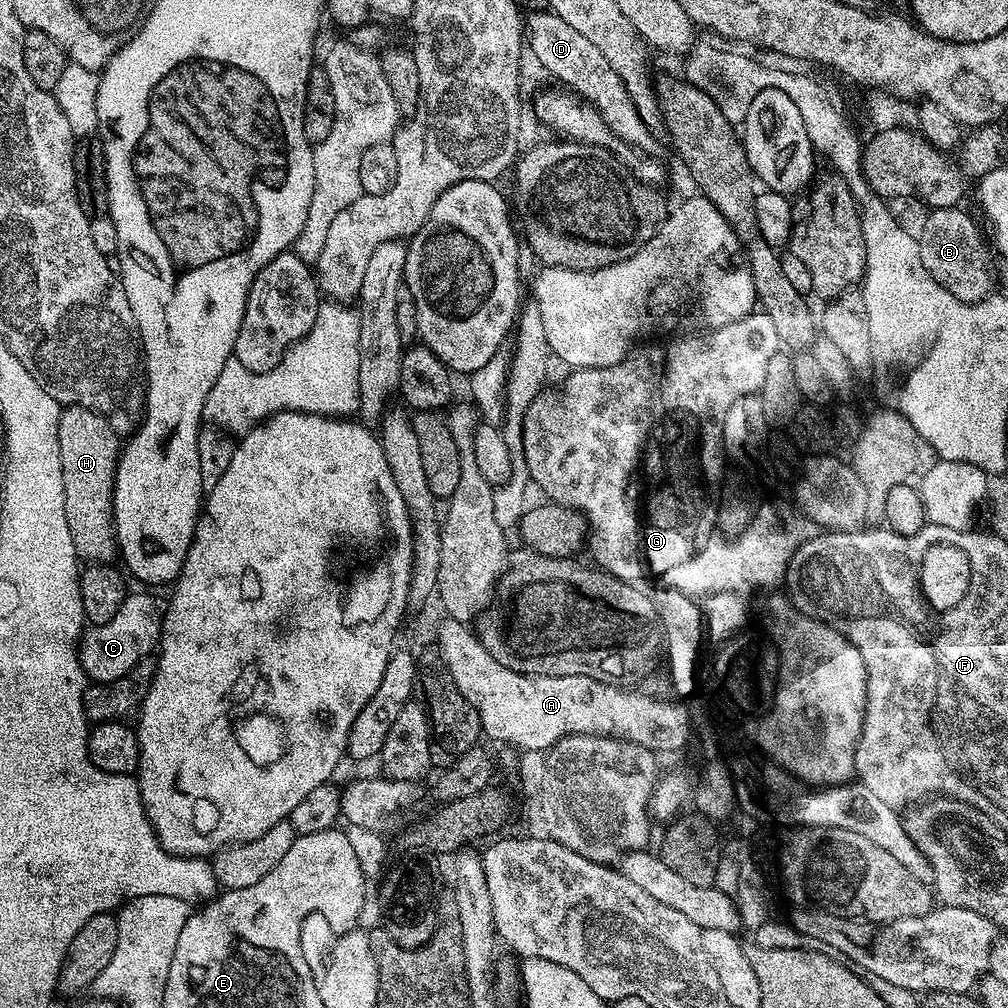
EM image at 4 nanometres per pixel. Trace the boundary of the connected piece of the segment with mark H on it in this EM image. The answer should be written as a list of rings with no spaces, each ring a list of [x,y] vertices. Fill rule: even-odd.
[[[69,404],[58,418],[58,446],[62,462],[62,486],[66,498],[66,522],[74,538],[77,557],[93,564],[117,559],[116,527],[112,521],[112,487],[121,437],[111,420],[89,408]]]

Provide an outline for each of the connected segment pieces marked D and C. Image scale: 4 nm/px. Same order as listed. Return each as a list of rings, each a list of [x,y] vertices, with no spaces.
[[[551,10],[531,12],[524,21],[528,48],[538,58],[543,71],[564,83],[561,85],[575,92],[581,99],[594,105],[607,128],[625,145],[633,144],[634,147],[641,148],[640,152],[644,154],[655,153],[656,134],[642,122],[633,99],[610,62],[603,57],[602,50]]]
[[[140,590],[125,595],[122,606],[110,622],[91,625],[80,637],[80,661],[84,667],[84,674],[89,681],[105,684],[122,678],[138,663],[143,656],[153,655],[159,645],[164,610],[165,597],[155,596],[155,591]]]

